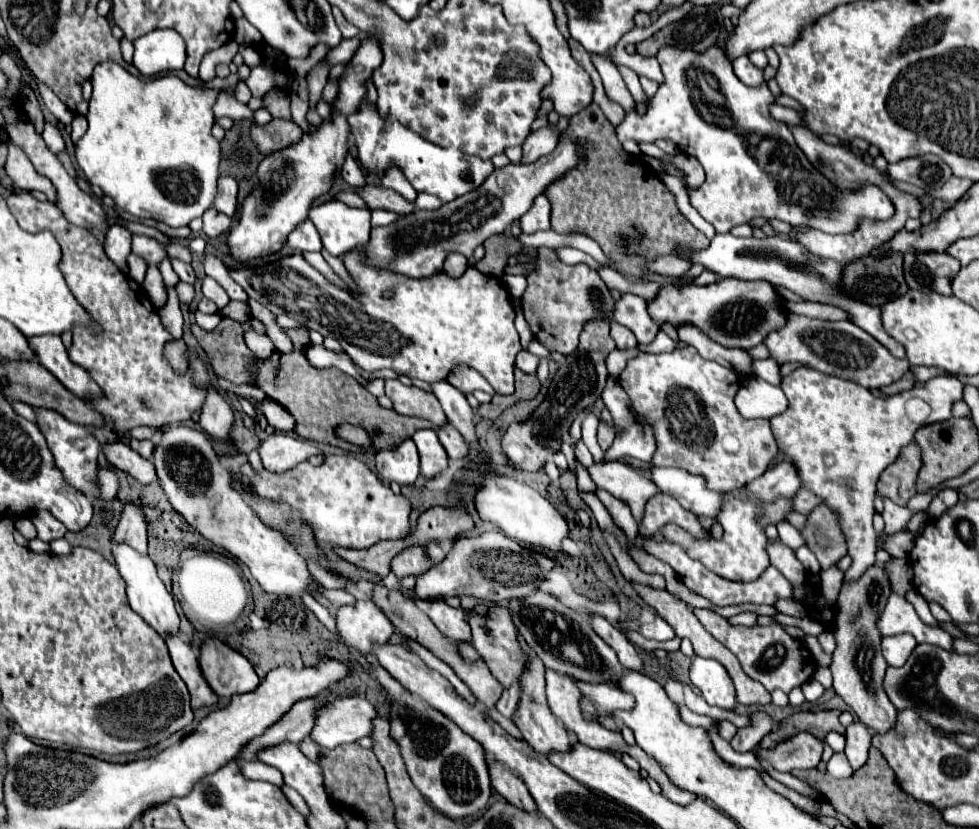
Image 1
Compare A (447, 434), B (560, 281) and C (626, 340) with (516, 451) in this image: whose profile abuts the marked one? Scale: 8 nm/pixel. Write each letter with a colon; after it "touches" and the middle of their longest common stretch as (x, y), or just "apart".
A: apart
B: touches (581, 330)
C: touches (611, 336)

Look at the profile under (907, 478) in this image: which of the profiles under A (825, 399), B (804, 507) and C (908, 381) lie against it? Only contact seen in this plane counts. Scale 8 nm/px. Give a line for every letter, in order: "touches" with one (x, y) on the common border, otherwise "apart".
A: touches (890, 465)
B: apart
C: apart

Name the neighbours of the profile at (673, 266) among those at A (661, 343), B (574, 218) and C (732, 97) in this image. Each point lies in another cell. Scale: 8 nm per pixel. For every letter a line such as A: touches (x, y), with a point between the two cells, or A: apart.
A: apart
B: touches (654, 259)
C: apart

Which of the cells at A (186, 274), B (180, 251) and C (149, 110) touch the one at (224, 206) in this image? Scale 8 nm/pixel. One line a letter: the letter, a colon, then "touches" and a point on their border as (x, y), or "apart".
A: apart
B: apart
C: touches (216, 191)

